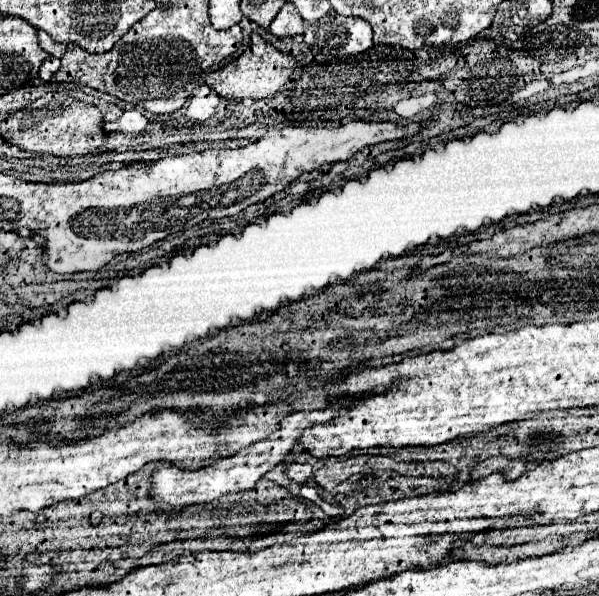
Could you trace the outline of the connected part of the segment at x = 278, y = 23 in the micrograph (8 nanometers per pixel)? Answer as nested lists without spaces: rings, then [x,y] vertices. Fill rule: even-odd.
[[[284,3],[284,7],[280,9],[280,15],[276,15],[276,19],[272,21],[272,27],[270,27],[270,33],[274,37],[294,37],[294,35],[300,35],[304,33],[304,21],[302,17],[296,13],[294,5],[292,3]]]

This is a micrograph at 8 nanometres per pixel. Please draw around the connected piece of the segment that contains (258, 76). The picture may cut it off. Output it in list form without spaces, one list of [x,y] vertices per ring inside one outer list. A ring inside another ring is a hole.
[[[252,33],[250,45],[246,47],[246,51],[238,59],[234,59],[232,63],[224,65],[222,69],[212,71],[206,77],[206,85],[210,85],[224,99],[246,99],[246,97],[262,99],[262,97],[272,97],[276,91],[280,91],[284,87],[284,83],[292,75],[294,67],[296,67],[294,57],[278,51],[274,45],[270,45],[258,33]]]

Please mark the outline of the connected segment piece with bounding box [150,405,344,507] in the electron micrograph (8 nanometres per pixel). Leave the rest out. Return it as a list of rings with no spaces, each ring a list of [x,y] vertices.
[[[328,405],[326,409],[288,413],[280,421],[280,427],[274,433],[270,433],[266,439],[252,443],[250,447],[238,451],[236,455],[232,455],[228,459],[216,459],[216,463],[210,463],[208,467],[200,467],[196,471],[180,471],[180,467],[172,467],[170,463],[158,463],[154,469],[154,475],[152,475],[154,485],[150,489],[150,495],[152,495],[152,499],[166,501],[172,507],[184,507],[184,505],[194,505],[194,503],[210,503],[226,493],[238,493],[244,489],[252,489],[260,477],[264,477],[270,469],[274,469],[278,463],[282,463],[282,459],[292,451],[292,447],[298,443],[298,439],[306,427],[334,419],[340,409],[344,409],[344,407]]]

